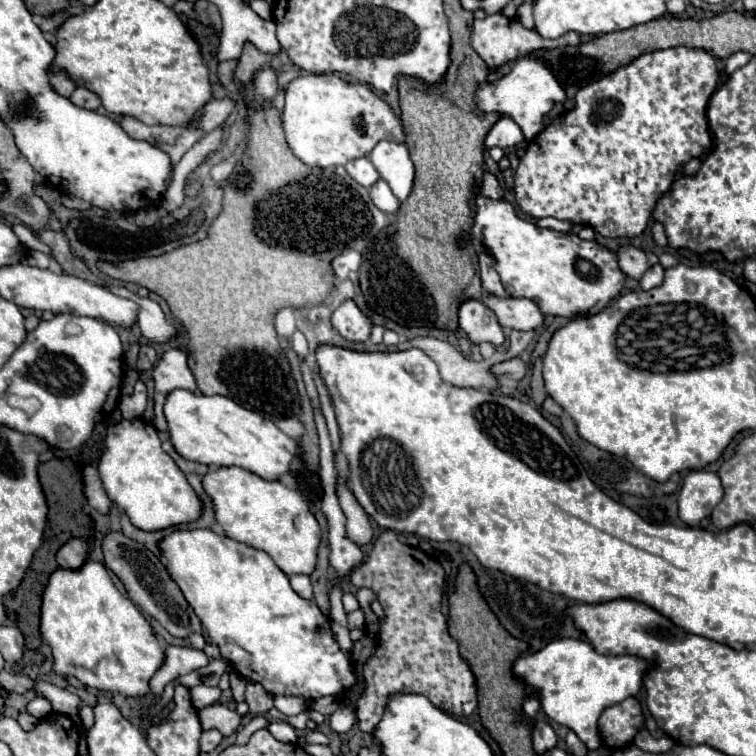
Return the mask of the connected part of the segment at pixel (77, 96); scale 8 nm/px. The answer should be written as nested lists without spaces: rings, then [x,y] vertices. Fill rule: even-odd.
[[[76,88],[74,94],[70,96],[70,100],[76,106],[86,108],[86,110],[98,110],[98,106],[100,106],[100,98],[94,92],[88,92],[86,88]]]

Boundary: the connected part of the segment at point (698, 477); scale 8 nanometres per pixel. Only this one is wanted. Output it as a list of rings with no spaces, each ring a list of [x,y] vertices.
[[[690,470],[684,476],[684,484],[678,496],[680,518],[690,526],[700,524],[700,520],[710,516],[710,512],[718,506],[722,496],[724,488],[716,472]]]

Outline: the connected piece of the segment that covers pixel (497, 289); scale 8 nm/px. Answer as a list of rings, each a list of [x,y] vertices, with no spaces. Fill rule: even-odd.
[[[480,252],[478,260],[480,260],[480,276],[482,276],[484,292],[492,292],[492,294],[498,294],[498,296],[508,296],[508,292],[504,290],[504,286],[500,282],[500,276],[494,268],[492,256],[488,252]]]

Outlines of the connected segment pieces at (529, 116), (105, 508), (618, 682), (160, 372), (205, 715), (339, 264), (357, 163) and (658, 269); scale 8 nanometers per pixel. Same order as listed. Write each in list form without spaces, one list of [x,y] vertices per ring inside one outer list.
[[[530,56],[520,58],[512,72],[508,72],[506,76],[490,82],[482,82],[476,88],[476,106],[482,112],[498,112],[504,116],[510,116],[524,132],[524,138],[530,142],[536,138],[536,134],[542,130],[540,122],[542,116],[546,112],[552,110],[552,106],[556,102],[564,102],[566,94],[560,88],[560,84],[556,84],[556,78],[552,76],[552,72],[548,72],[548,68],[544,68],[544,64],[540,64],[540,60],[532,60]]]
[[[82,466],[82,482],[84,482],[84,496],[88,498],[88,504],[98,510],[100,514],[110,514],[110,498],[106,496],[100,476],[95,466]]]
[[[554,640],[542,650],[524,654],[512,664],[512,674],[524,682],[528,696],[540,694],[540,706],[548,718],[568,726],[590,748],[600,746],[598,716],[604,708],[636,696],[650,662],[636,656],[602,656],[582,640]]]
[[[172,348],[172,350],[164,352],[162,358],[158,360],[158,364],[154,366],[154,372],[152,372],[152,378],[156,382],[154,426],[158,430],[166,430],[166,420],[164,420],[164,414],[162,414],[162,404],[164,404],[166,394],[174,388],[184,388],[184,390],[190,390],[190,392],[196,390],[196,382],[194,382],[194,376],[192,376],[192,372],[186,364],[186,358],[188,358],[188,354],[184,350]]]
[[[212,704],[212,706],[202,708],[198,712],[198,718],[200,718],[204,730],[218,728],[222,732],[222,736],[230,736],[232,732],[236,732],[240,722],[242,722],[242,716],[238,712],[228,710],[222,704]]]
[[[348,250],[346,254],[338,254],[330,262],[330,266],[340,280],[346,280],[346,278],[350,278],[350,274],[354,274],[360,268],[360,252]]]
[[[366,156],[348,162],[348,164],[346,164],[346,172],[348,172],[358,184],[362,184],[364,188],[370,188],[370,186],[380,178],[378,170],[374,168],[374,164],[370,162],[370,158],[366,158]]]
[[[656,264],[654,268],[650,268],[646,272],[646,276],[642,276],[640,286],[642,286],[642,290],[652,290],[652,288],[658,288],[662,282],[664,282],[664,268],[660,264]]]

